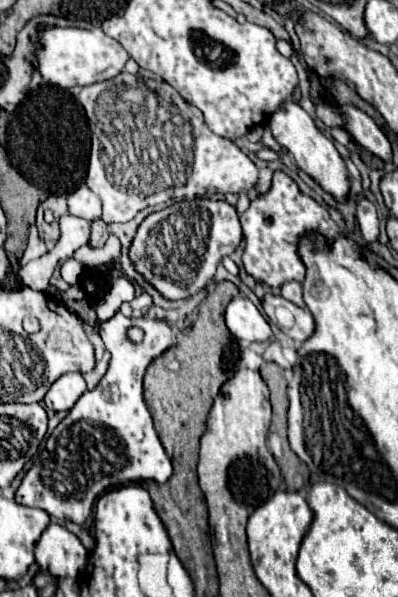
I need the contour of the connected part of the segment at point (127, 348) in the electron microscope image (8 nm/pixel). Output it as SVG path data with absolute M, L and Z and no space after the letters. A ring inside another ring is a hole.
M116 311L114 317L100 321L98 327L106 349L112 353L108 371L96 389L86 391L66 419L60 421L46 441L38 463L24 475L22 485L16 491L16 501L20 505L44 509L60 521L72 521L78 525L88 519L94 501L104 491L140 479L166 483L172 475L170 457L154 431L150 411L142 397L142 377L146 367L174 345L172 325L164 319L124 317ZM132 325L144 329L142 343L128 341L126 329Z

